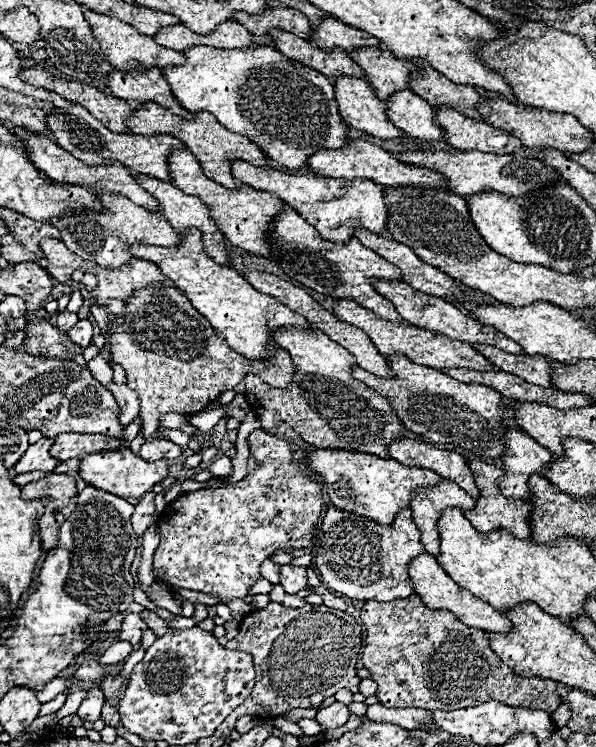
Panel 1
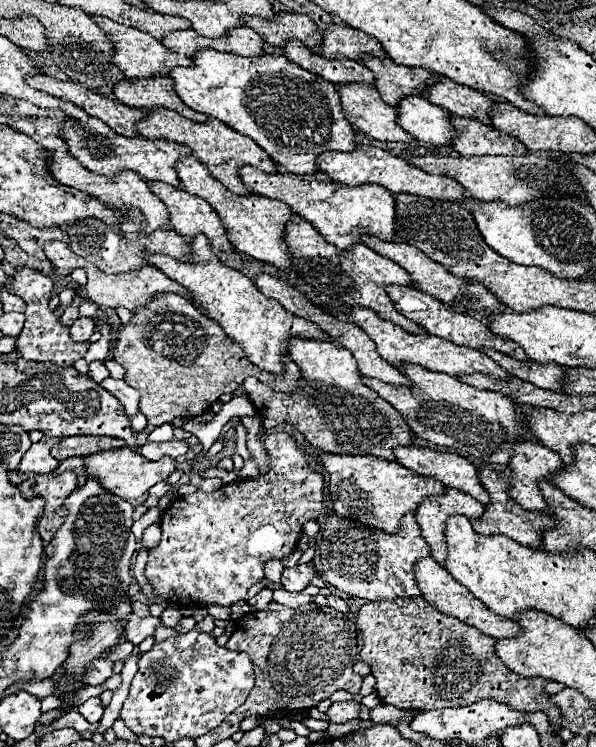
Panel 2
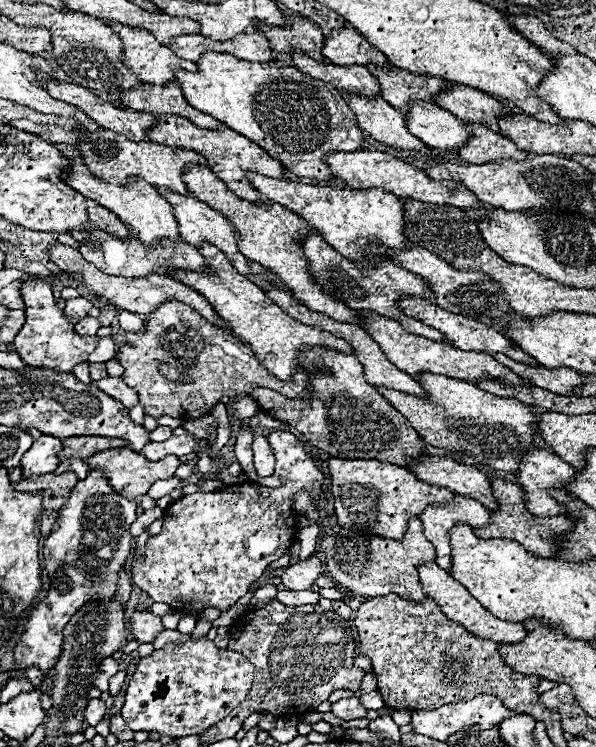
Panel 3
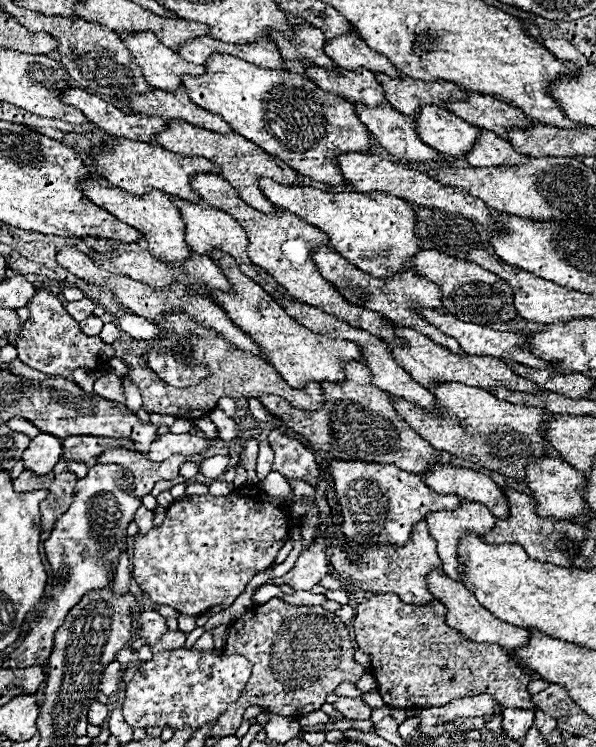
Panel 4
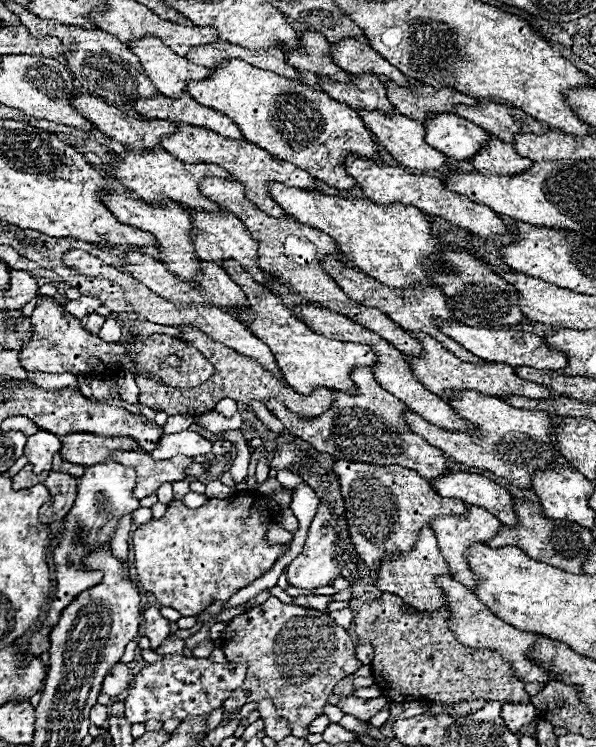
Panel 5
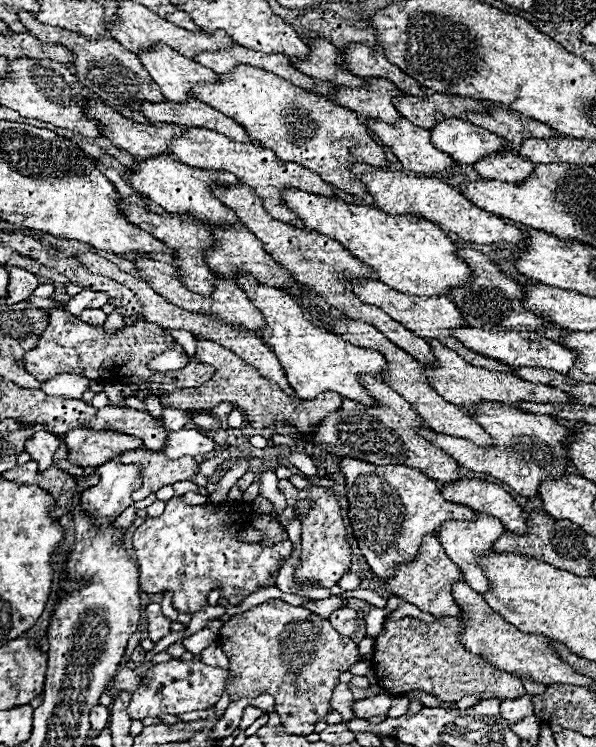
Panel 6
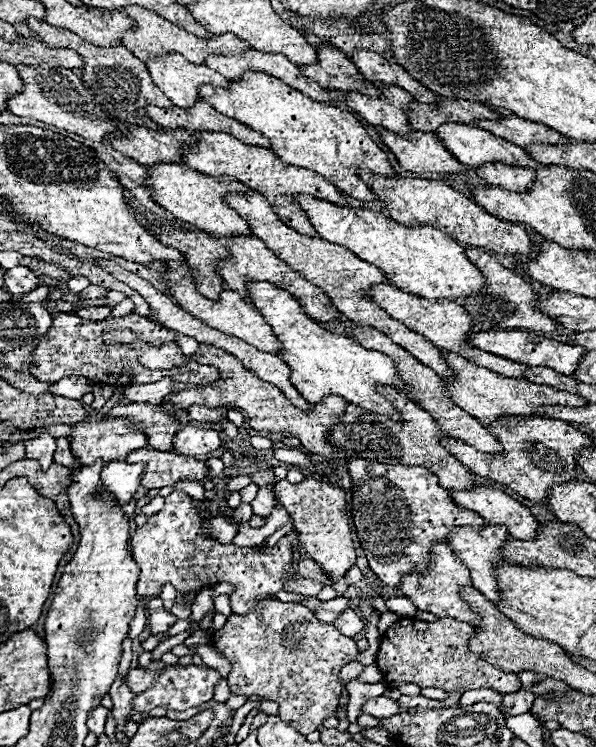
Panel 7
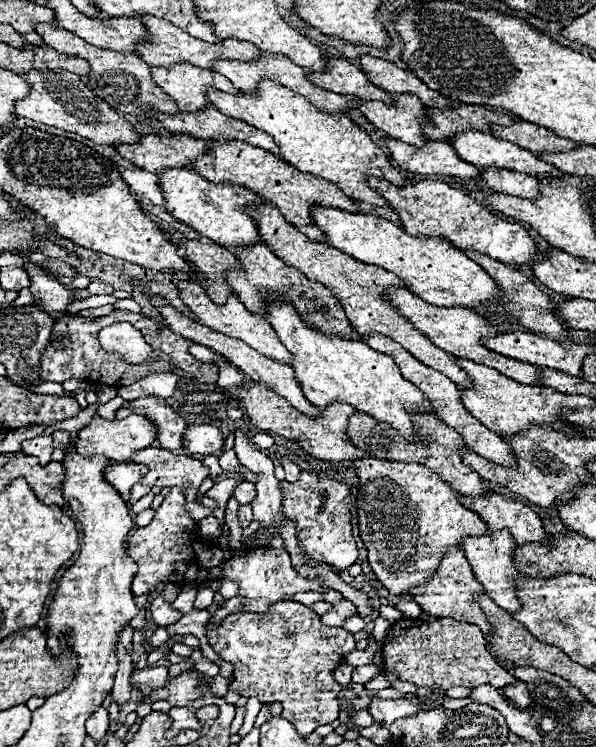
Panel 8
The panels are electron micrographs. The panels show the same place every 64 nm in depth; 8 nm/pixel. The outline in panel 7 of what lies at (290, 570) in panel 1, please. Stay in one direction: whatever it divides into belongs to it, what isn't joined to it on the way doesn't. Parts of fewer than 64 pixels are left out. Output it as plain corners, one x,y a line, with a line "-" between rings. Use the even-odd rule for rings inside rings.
306,478
300,484
290,484
288,480
278,480
274,494
280,498
282,506
292,514
294,528
298,530
298,540
302,554
312,558
324,574
338,582
354,566
356,554
350,538
350,526
346,520
346,496
344,490
332,484
322,484
314,478

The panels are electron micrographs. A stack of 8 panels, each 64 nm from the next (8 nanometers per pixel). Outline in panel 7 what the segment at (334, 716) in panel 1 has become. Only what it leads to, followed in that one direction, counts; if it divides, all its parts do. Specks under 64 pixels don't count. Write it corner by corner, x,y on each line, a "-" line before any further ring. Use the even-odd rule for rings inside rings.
376,696
376,698
370,698
368,702
364,702
360,712
362,712
362,714
376,716
376,718
380,718
380,720
386,720
386,718
392,718
392,716
400,714
400,708
398,708
398,704
396,704
392,698

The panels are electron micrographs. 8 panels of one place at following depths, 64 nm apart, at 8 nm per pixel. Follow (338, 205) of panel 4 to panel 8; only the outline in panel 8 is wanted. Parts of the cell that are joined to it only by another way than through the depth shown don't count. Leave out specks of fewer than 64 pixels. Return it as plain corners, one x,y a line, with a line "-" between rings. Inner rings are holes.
312,206
312,218
316,226
324,230
328,244
340,248
352,258
358,258
360,262
376,264
396,274
400,280
404,280
410,292
414,292
416,296
420,296
430,304
472,308
480,302
492,300
498,292
492,278
462,250
456,250
456,246
444,242
444,238
408,236
400,226
396,226
394,222
382,216
362,214
362,212
352,214
346,210
324,208
324,206

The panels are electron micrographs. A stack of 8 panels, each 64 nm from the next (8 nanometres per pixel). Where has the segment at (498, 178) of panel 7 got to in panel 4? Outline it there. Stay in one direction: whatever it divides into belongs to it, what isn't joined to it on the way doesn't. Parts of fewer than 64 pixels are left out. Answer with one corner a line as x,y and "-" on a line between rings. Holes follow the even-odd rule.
480,130
478,140
474,142
472,150
464,154
464,160
470,166
488,168
488,166
504,166
504,164
510,164
510,166
526,164
530,158
516,152
508,140
496,136
494,132

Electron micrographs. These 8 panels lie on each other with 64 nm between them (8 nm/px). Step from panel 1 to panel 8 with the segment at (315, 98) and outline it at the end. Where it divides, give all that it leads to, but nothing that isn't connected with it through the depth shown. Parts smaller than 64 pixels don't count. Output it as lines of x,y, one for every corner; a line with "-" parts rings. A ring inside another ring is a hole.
260,80
256,88
256,96
248,92
240,94
226,94
222,90
208,90
208,100
216,110
222,114
242,120
274,138
274,142
280,148
280,158
288,162
290,166
316,174
324,180
334,182
346,196
388,208
388,202
380,198
366,182
368,176
384,178
392,184
406,184
406,178
394,170
386,158
386,154
372,142
372,138
362,130
356,122
352,122
344,114
324,114
322,110
316,110
308,98
288,90
286,86
280,86
272,80

